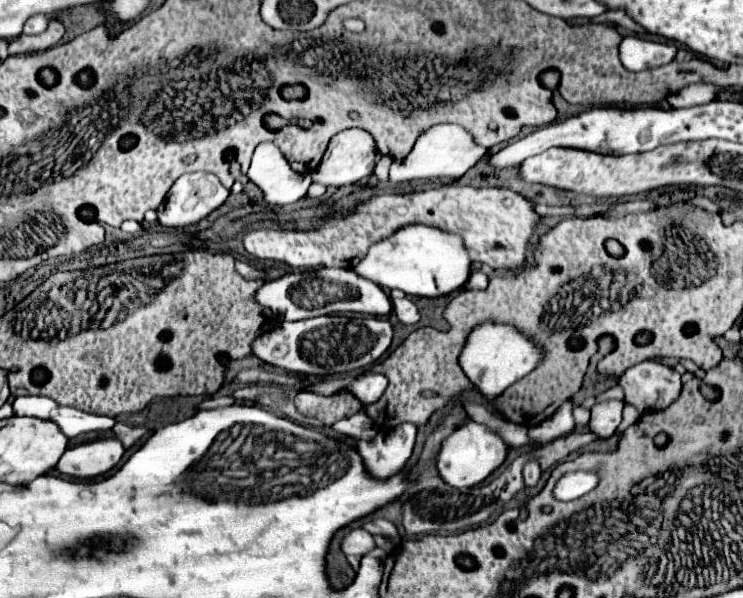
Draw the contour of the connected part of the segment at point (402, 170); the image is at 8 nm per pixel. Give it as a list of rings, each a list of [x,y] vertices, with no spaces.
[[[449,123],[435,125],[417,139],[415,147],[405,159],[393,161],[389,169],[389,179],[391,183],[403,183],[413,179],[439,179],[439,177],[459,179],[477,163],[477,159],[481,159],[481,155],[485,155],[485,151],[487,149],[477,145],[473,137],[467,131],[463,131],[463,127],[449,125]]]

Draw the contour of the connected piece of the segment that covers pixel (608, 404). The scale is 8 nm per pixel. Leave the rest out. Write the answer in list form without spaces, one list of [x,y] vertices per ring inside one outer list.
[[[616,385],[609,390],[615,390],[615,397],[604,400],[591,408],[591,418],[588,425],[598,439],[607,439],[614,435],[617,425],[623,419],[625,405],[623,389]]]

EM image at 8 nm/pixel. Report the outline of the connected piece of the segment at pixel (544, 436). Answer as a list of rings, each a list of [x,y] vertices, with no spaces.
[[[563,403],[549,419],[533,425],[527,429],[529,439],[533,441],[533,445],[543,445],[543,443],[551,443],[561,435],[567,435],[569,431],[573,431],[575,421],[571,415],[571,403]]]

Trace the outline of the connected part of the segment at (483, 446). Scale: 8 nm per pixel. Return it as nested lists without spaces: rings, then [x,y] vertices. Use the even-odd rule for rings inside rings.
[[[469,421],[465,425],[461,425],[453,435],[449,435],[443,441],[441,451],[437,455],[439,475],[451,487],[457,487],[457,489],[461,489],[461,487],[473,487],[473,485],[481,483],[483,479],[487,479],[505,461],[507,447],[509,445],[497,433],[493,433],[485,425],[479,425],[475,421]]]

